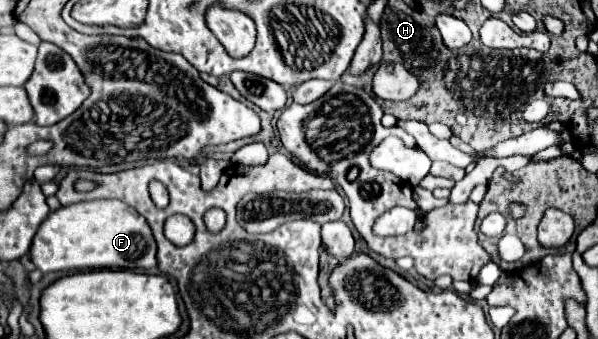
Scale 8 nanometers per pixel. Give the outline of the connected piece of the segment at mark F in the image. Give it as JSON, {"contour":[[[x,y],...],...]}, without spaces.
{"contour":[[[89,200],[53,210],[33,236],[29,256],[37,270],[95,270],[127,268],[149,270],[157,266],[157,246],[147,220],[121,200]]]}

